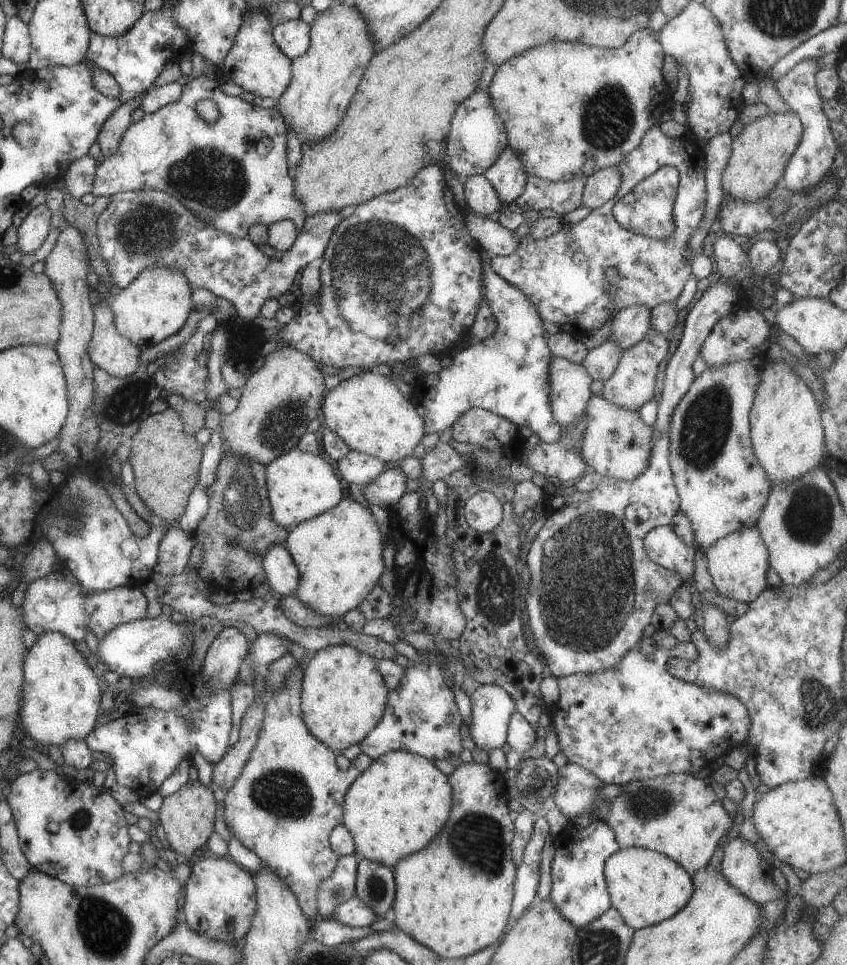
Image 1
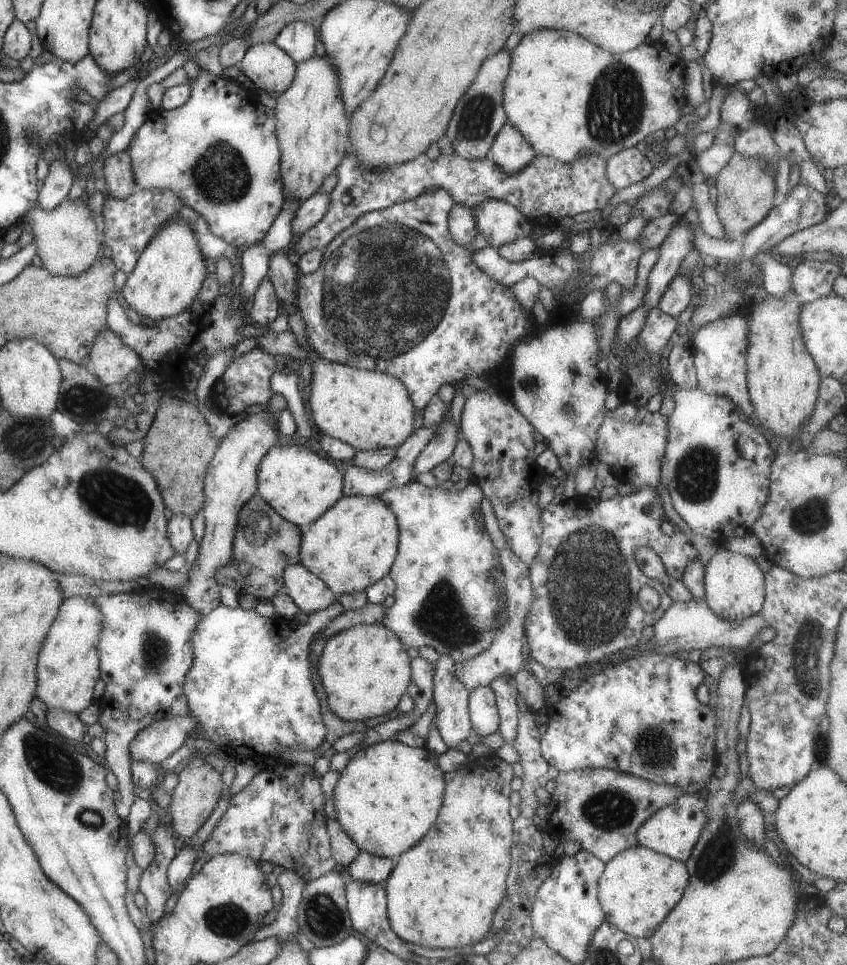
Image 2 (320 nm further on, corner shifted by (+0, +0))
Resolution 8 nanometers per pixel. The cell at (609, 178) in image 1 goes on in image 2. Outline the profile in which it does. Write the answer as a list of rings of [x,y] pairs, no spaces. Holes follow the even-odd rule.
[[[636,147],[620,150],[606,160],[606,179],[615,190],[635,184],[651,174],[653,165]]]

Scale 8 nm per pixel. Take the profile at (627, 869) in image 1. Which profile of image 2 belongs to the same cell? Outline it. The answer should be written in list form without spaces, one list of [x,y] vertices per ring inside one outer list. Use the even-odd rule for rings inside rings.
[[[639,844],[618,852],[604,864],[596,886],[604,920],[629,936],[648,939],[681,898],[688,878],[684,863]]]

